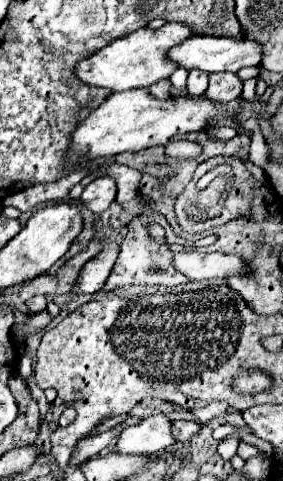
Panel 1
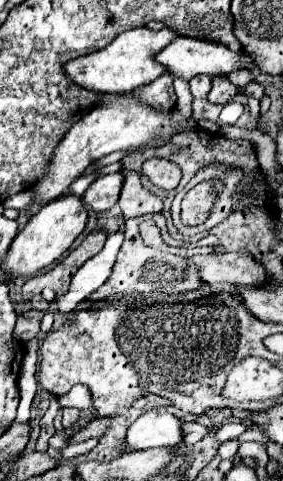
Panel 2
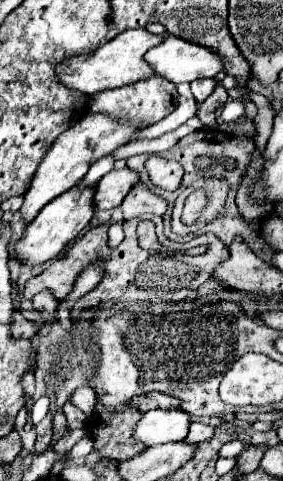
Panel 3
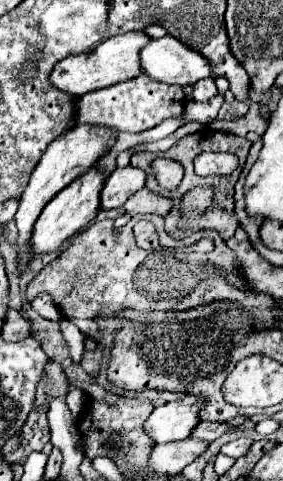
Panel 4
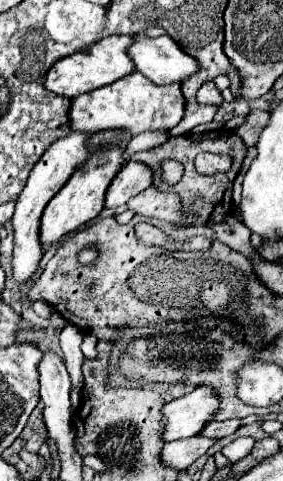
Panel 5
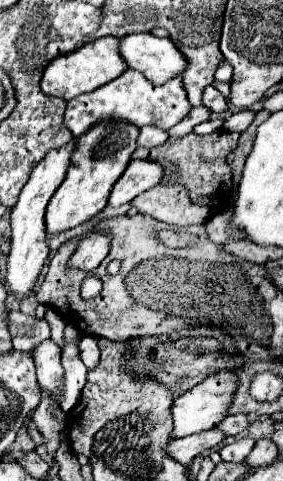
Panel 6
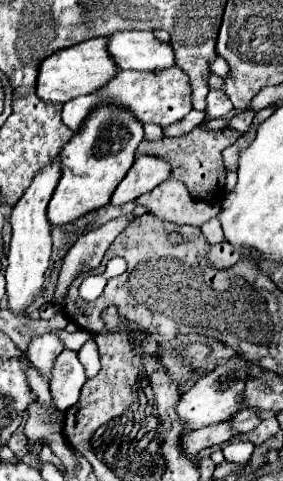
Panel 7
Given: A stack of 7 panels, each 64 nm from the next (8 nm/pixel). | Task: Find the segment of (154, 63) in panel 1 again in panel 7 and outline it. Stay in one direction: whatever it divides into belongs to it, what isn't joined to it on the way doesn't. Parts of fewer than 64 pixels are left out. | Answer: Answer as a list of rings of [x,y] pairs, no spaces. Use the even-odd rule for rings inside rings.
[[[92,38],[68,50],[60,50],[48,56],[48,60],[44,60],[44,66],[40,66],[38,80],[36,80],[36,92],[42,100],[64,104],[76,96],[96,92],[116,74],[118,74],[118,66],[114,64],[114,58],[108,52],[108,38]]]

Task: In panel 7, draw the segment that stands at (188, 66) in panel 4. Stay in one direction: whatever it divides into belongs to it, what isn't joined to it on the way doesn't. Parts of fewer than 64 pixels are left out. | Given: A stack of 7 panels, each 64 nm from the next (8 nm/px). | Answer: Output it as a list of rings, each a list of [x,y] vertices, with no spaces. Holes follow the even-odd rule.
[[[116,32],[108,36],[108,50],[120,70],[160,72],[176,66],[170,42],[160,42],[152,32]]]

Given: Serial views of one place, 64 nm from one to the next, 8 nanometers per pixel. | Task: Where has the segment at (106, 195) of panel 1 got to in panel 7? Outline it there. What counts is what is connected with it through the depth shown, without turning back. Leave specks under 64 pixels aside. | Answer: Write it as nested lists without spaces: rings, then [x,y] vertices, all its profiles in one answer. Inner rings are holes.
[[[138,156],[128,174],[124,176],[124,180],[114,190],[110,204],[120,206],[132,202],[138,196],[146,194],[148,190],[154,190],[164,180],[168,180],[168,176],[170,176],[170,166],[162,158]]]

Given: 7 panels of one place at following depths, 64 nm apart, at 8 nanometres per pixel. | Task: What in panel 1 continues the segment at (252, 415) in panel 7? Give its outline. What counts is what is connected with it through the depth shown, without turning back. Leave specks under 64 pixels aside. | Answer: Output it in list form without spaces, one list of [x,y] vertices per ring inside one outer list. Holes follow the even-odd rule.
[[[174,420],[172,422],[172,434],[178,442],[188,442],[196,432],[198,432],[198,424],[196,422],[188,422],[188,420]]]

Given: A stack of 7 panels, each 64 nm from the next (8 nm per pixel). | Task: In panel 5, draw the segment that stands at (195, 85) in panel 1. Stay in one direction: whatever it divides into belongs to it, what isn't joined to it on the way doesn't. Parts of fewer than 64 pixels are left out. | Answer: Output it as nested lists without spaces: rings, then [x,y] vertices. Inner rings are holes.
[[[204,82],[196,94],[196,100],[202,104],[216,104],[216,106],[222,104],[222,96],[218,88],[214,86],[214,82]]]

